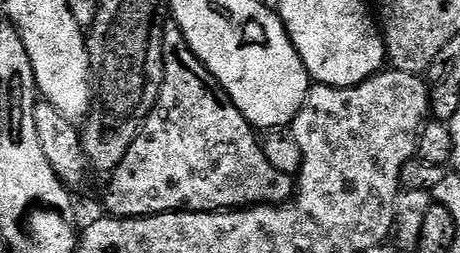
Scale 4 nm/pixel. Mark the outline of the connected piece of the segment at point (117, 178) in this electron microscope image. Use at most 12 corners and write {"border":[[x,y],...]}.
{"border":[[163,25],[155,107],[116,219],[286,203],[256,128]]}

